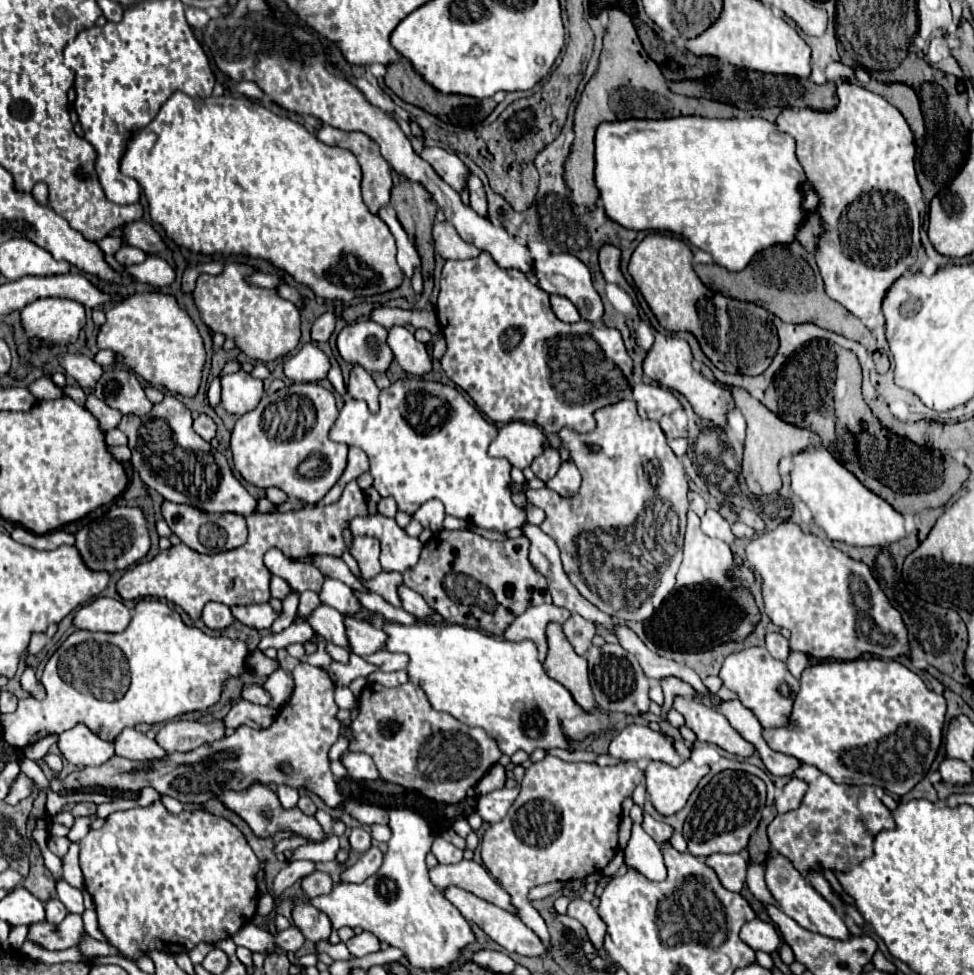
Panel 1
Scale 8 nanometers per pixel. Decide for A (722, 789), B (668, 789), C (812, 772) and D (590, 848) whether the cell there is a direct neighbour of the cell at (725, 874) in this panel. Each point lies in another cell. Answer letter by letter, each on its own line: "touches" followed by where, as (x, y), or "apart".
A: touches (723, 853)
B: apart
C: apart
D: apart

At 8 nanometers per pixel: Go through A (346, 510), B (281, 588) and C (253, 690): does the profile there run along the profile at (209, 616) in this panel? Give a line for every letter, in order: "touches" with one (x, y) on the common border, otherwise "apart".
A: touches (214, 602)
B: apart
C: apart

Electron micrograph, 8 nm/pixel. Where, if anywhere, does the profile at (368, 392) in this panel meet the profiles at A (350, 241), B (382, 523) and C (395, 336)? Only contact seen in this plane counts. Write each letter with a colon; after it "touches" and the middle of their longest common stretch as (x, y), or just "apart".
A: apart
B: apart
C: apart

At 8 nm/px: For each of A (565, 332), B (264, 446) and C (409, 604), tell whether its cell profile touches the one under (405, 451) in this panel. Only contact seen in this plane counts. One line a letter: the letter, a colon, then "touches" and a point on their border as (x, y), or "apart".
A: touches (471, 401)
B: touches (330, 429)
C: apart

